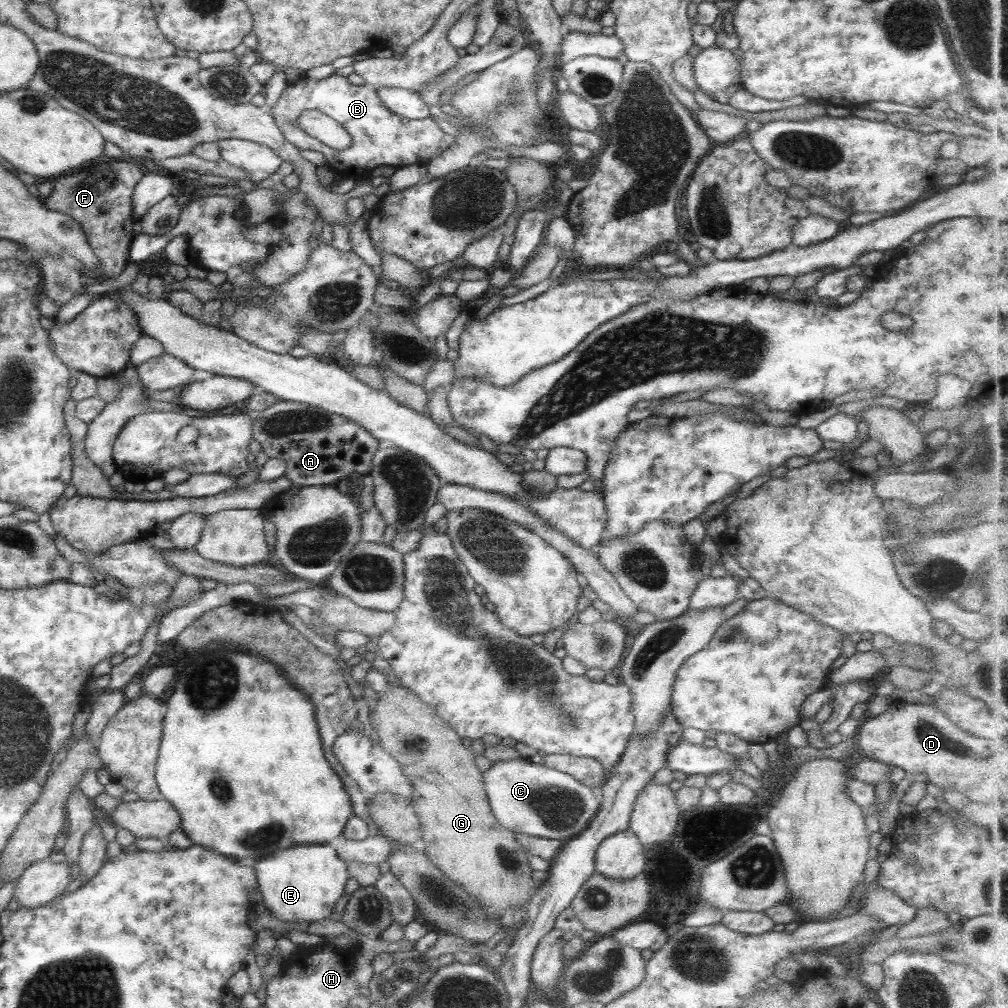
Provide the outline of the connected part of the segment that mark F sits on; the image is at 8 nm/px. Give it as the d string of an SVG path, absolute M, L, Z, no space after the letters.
M102 154L95 162L79 166L71 176L61 176L53 182L53 192L41 200L47 210L65 214L77 222L85 235L87 248L97 260L97 271L85 271L77 262L77 272L89 281L101 282L117 276L129 264L129 243L134 238L132 226L135 218L131 212L131 196L145 170L123 158L107 158Z

